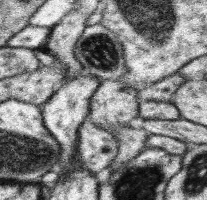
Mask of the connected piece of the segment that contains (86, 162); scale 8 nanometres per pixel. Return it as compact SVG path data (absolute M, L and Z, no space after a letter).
M86 119L78 129L76 160L86 170L96 174L110 167L118 154L118 140L108 131Z

